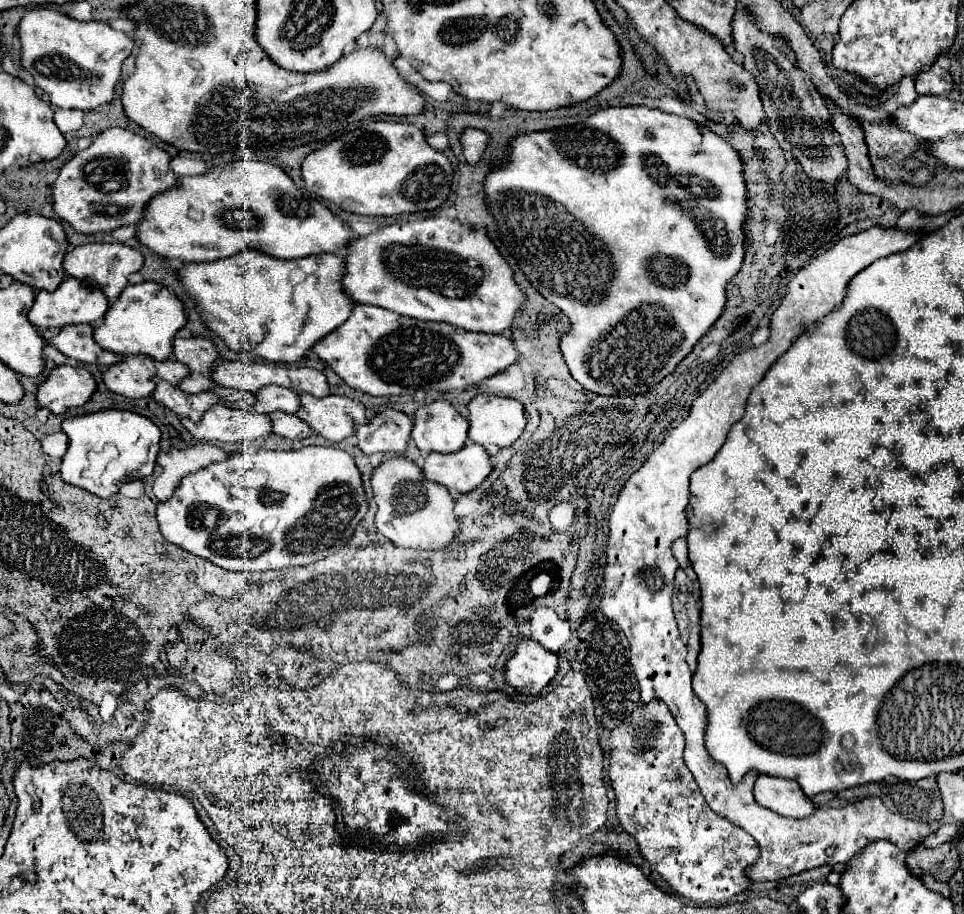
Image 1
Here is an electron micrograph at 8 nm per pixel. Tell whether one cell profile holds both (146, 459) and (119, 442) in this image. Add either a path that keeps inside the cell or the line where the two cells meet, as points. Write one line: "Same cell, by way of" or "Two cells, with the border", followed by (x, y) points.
Same cell, by way of (133, 452)

